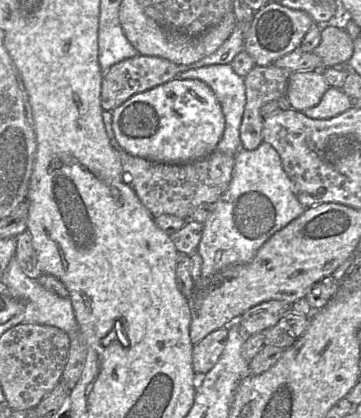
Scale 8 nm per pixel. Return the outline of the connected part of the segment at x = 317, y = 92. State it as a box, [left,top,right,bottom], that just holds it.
[285,70,329,112]

